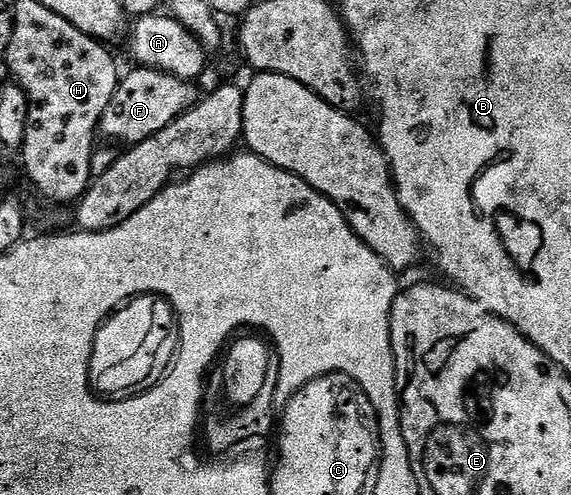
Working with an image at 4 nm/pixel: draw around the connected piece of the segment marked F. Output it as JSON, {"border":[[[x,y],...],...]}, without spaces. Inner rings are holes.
{"border":[[[137,66],[134,69],[134,72],[120,77],[115,94],[111,102],[107,102],[107,110],[103,110],[101,119],[100,135],[117,146],[132,146],[151,138],[151,134],[159,134],[159,130],[171,126],[173,120],[195,103],[194,85],[190,81],[180,80],[178,76],[161,72],[158,68]]]}

